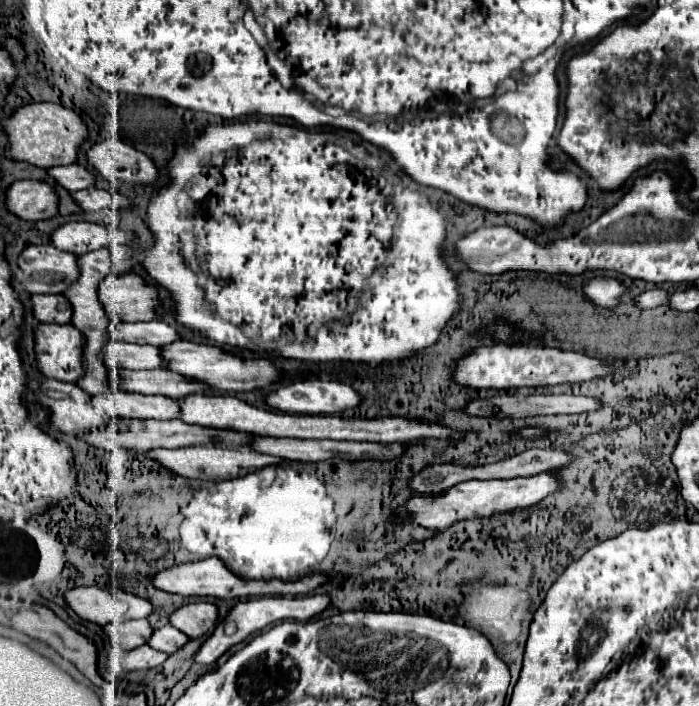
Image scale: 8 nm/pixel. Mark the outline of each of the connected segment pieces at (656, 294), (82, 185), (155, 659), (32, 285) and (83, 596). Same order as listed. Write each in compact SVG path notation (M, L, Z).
M652 289L652 291L642 293L636 299L636 305L640 309L654 309L658 305L668 305L668 301L670 301L670 293L668 291L664 291L664 289Z
M66 165L66 167L52 167L48 173L68 191L80 191L96 185L96 175L84 165Z
M142 645L142 647L136 647L122 655L122 669L124 671L152 669L152 667L162 665L166 659L168 659L168 653L154 651L150 645Z
M30 245L18 257L16 283L28 293L64 293L78 281L78 255L58 251L54 245Z
M76 587L66 593L66 601L82 619L98 625L144 619L154 611L148 599L120 589Z

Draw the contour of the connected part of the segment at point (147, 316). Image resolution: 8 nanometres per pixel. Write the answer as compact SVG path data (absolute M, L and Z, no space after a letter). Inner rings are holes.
M108 275L100 285L100 301L112 317L122 321L150 321L160 319L158 287L146 283L140 275Z

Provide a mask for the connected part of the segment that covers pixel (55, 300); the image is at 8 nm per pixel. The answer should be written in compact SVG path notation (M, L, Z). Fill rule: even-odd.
M32 295L32 305L42 323L70 323L70 305L64 295Z

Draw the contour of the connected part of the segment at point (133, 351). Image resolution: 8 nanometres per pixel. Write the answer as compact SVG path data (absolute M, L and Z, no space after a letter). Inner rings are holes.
M112 341L104 349L104 361L108 367L126 367L126 369L164 369L162 367L162 349L150 345L130 345Z

